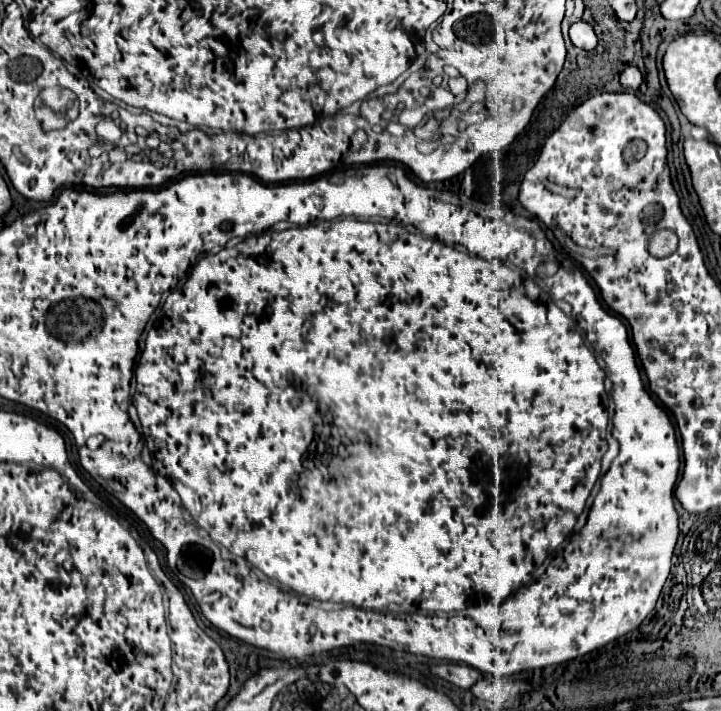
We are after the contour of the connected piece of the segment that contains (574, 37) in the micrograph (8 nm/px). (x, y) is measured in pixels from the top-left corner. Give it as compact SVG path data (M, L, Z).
M575 21L569 29L569 37L573 41L575 47L581 47L581 49L595 49L597 47L597 35L593 31L593 27L587 23L587 21Z

